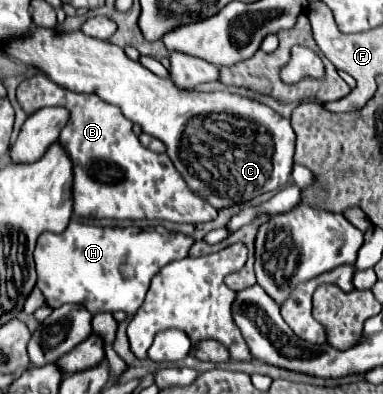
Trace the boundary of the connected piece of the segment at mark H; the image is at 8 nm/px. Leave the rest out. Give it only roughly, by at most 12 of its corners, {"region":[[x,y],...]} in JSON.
{"region":[[69,223],[35,247],[57,309],[141,307],[151,279],[187,257],[165,227]]}

